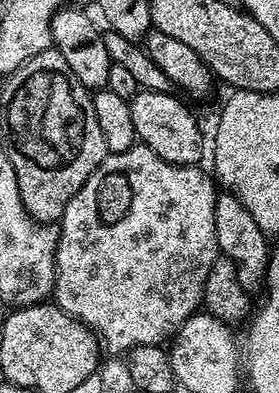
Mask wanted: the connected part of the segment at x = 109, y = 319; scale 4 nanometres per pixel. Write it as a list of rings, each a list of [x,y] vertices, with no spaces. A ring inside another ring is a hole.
[[[135,145],[123,153],[110,153],[105,160],[87,177],[87,181],[67,201],[65,211],[59,220],[59,234],[57,236],[57,280],[53,283],[52,298],[56,306],[72,315],[74,319],[85,324],[98,336],[106,348],[113,351],[128,353],[134,347],[152,347],[164,344],[176,336],[179,328],[198,314],[203,303],[203,285],[207,281],[207,273],[211,273],[211,265],[219,258],[217,238],[215,237],[215,201],[219,194],[218,184],[208,170],[200,171],[200,166],[180,167],[174,163],[163,161],[151,148],[144,145]]]

